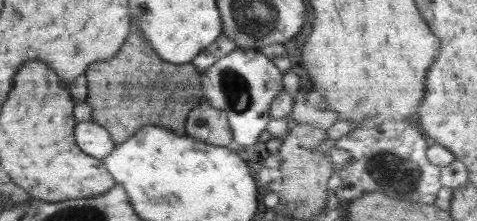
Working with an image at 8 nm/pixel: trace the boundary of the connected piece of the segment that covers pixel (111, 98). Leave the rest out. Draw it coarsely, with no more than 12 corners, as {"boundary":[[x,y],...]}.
{"boundary":[[142,33],[92,63],[86,101],[114,146],[148,125],[184,134],[204,101],[192,62]]}

